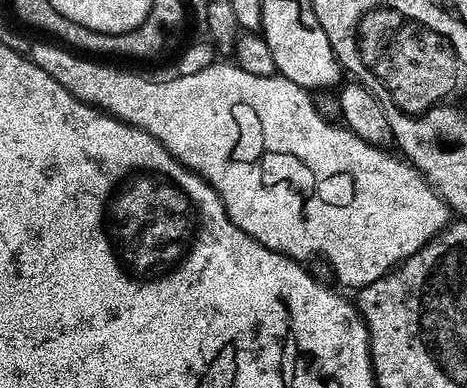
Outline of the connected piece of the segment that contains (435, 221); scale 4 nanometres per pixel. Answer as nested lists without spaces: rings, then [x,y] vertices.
[[[48,39],[40,40],[44,41],[38,42],[37,45],[35,42],[30,49],[30,56],[35,65],[42,67],[42,71],[46,71],[46,75],[50,75],[50,79],[58,79],[58,83],[62,83],[62,87],[66,87],[66,91],[70,91],[70,95],[74,95],[78,100],[84,101],[87,105],[95,105],[97,109],[103,109],[105,113],[112,114],[120,121],[124,121],[128,125],[137,125],[139,129],[145,129],[147,133],[154,135],[154,139],[158,139],[158,143],[162,143],[162,147],[166,147],[166,151],[170,151],[170,155],[178,158],[185,169],[203,177],[208,184],[214,187],[214,191],[224,200],[229,222],[235,225],[239,232],[258,239],[260,246],[270,247],[274,251],[284,253],[287,257],[300,259],[303,258],[303,253],[309,253],[312,257],[325,257],[330,264],[336,265],[337,279],[342,284],[349,285],[352,291],[358,291],[362,287],[374,283],[374,279],[395,269],[401,261],[405,261],[410,255],[417,253],[426,242],[431,241],[449,224],[450,210],[447,203],[428,184],[428,180],[416,170],[415,165],[395,152],[393,152],[394,154],[388,153],[392,151],[385,151],[379,145],[366,143],[358,135],[351,133],[343,124],[335,125],[334,122],[327,121],[316,110],[316,105],[312,102],[313,94],[290,79],[279,75],[250,75],[235,63],[229,63],[229,65],[217,63],[206,67],[206,71],[196,72],[195,75],[172,75],[169,81],[155,81],[152,77],[131,73],[128,70],[131,68],[81,55],[63,44],[53,43]]]

